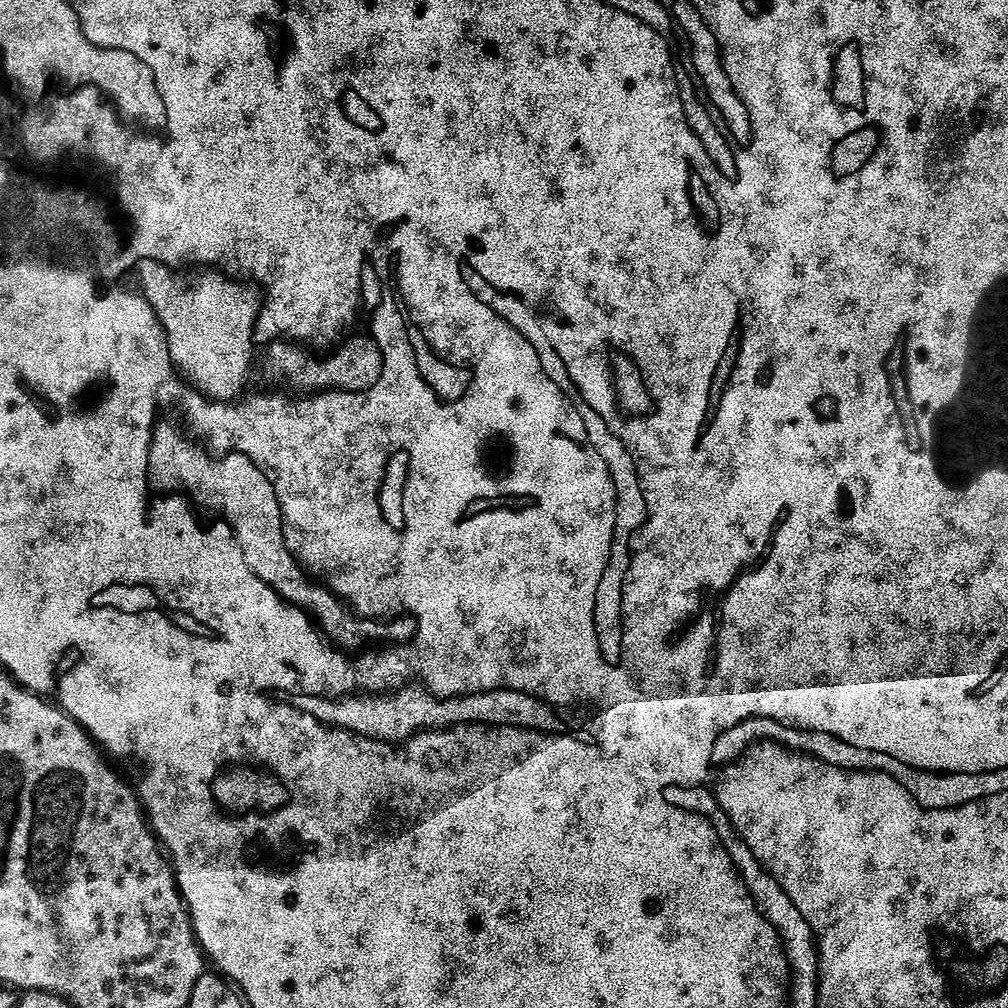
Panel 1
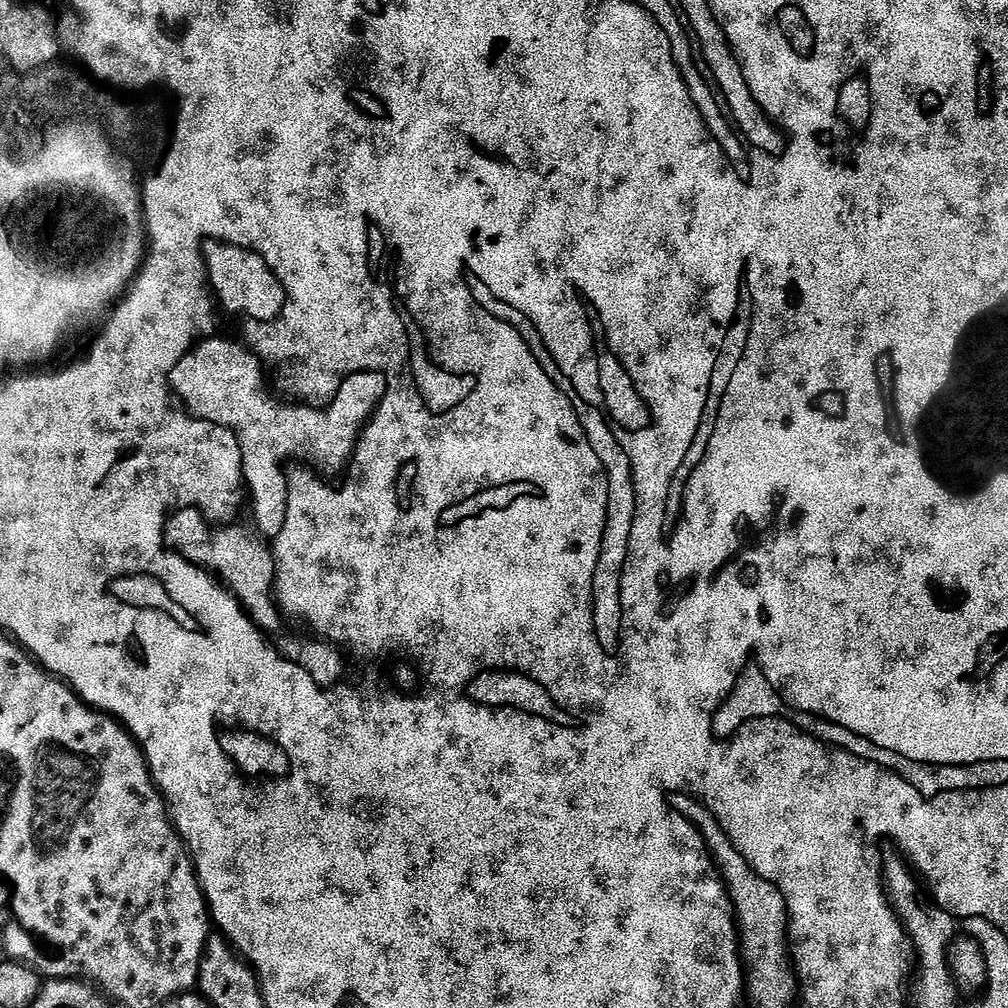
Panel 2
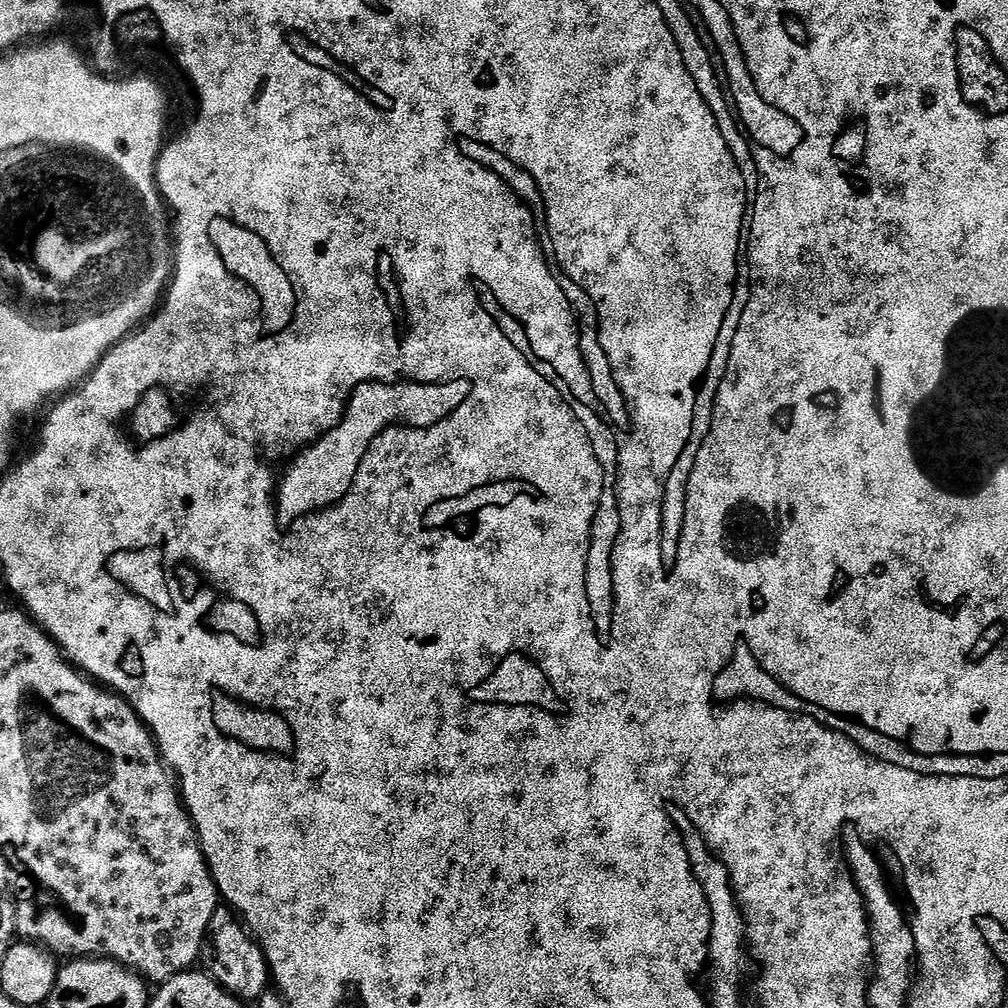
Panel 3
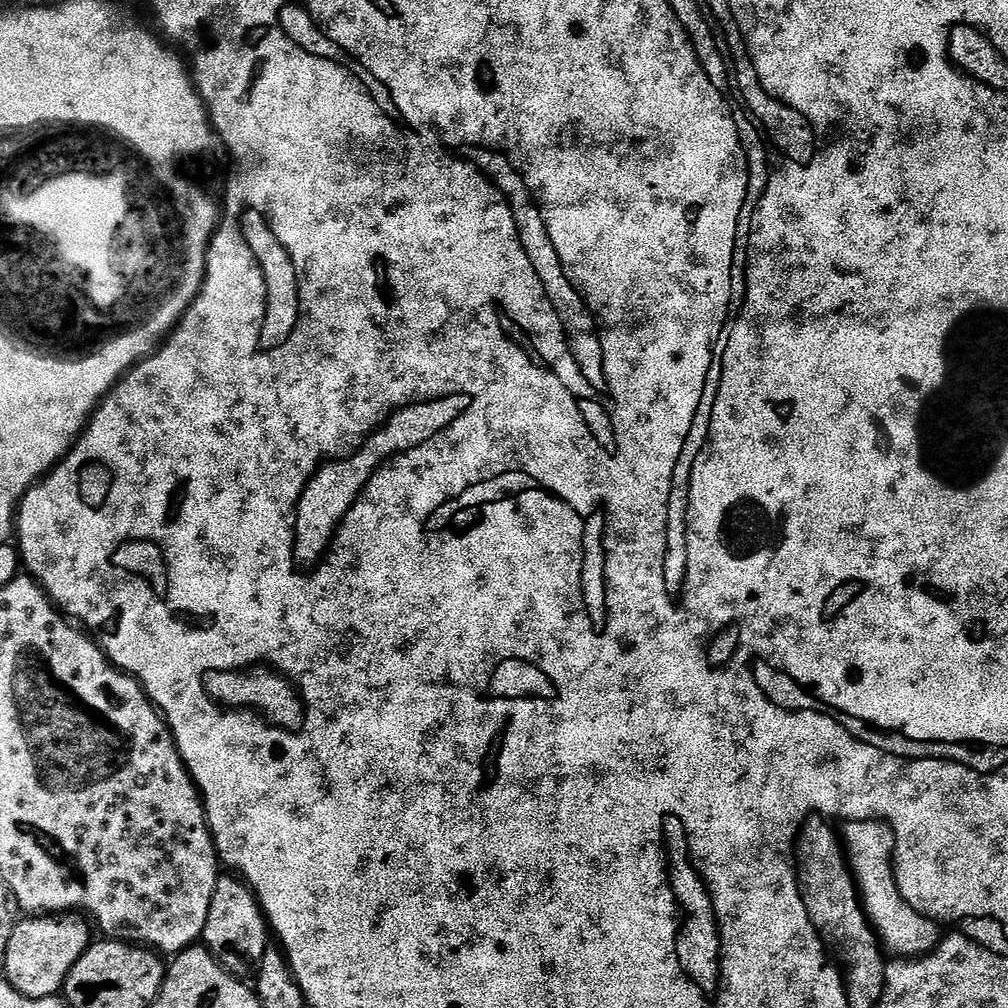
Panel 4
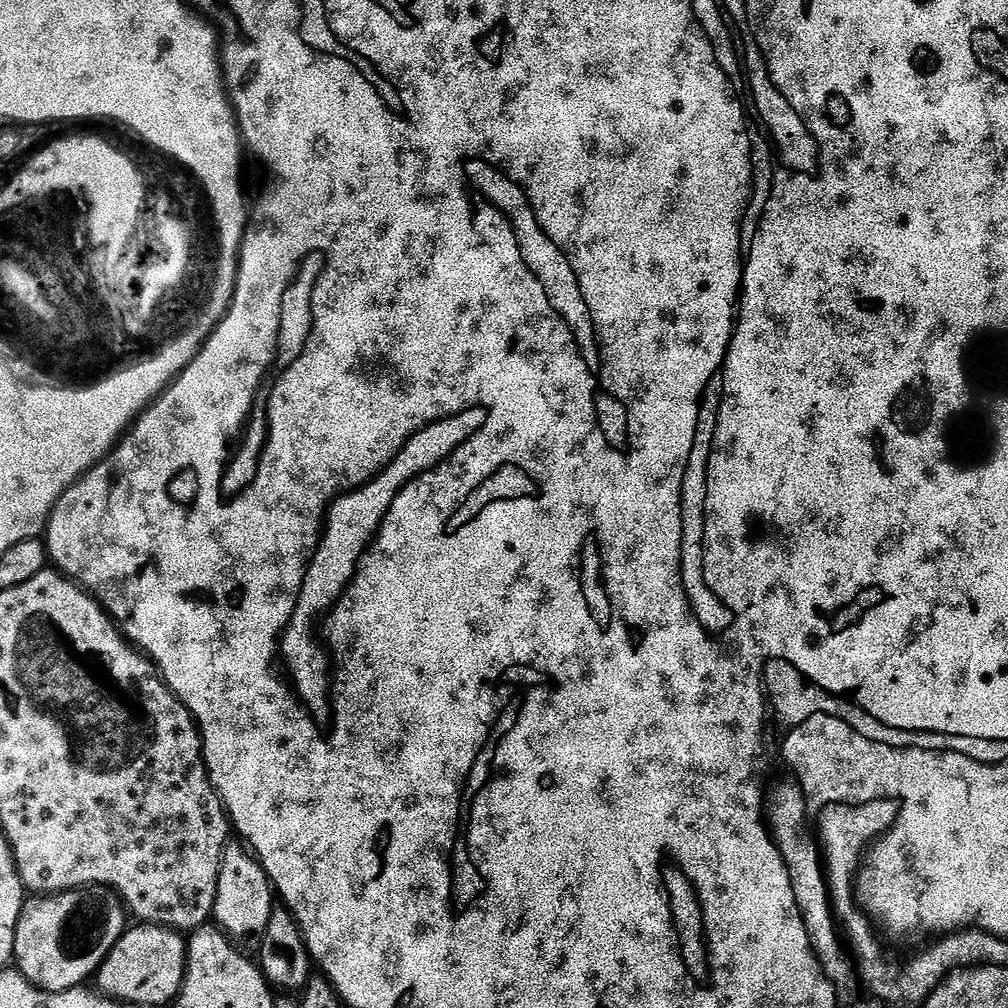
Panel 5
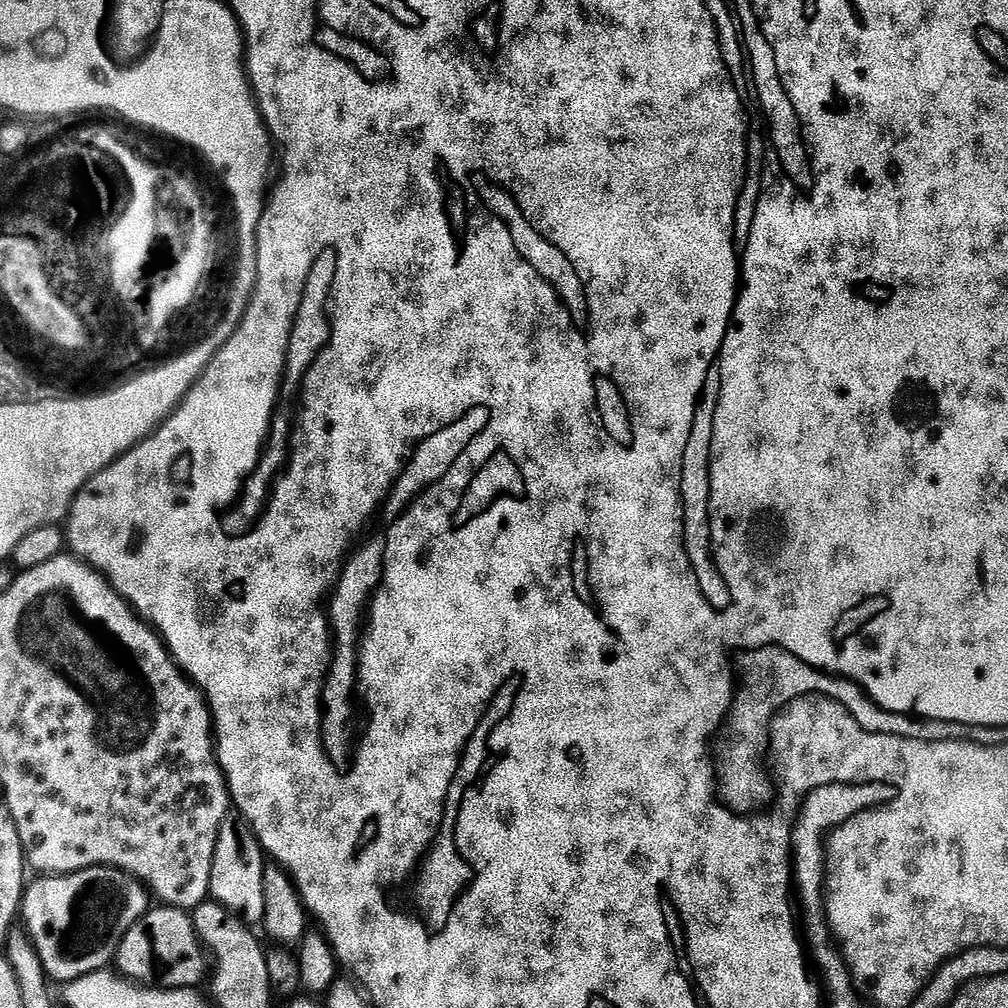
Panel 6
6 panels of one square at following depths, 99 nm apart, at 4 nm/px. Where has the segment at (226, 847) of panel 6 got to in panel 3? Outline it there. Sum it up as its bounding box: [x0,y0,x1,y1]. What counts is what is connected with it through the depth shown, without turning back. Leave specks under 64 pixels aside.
[202,906,270,1002]

